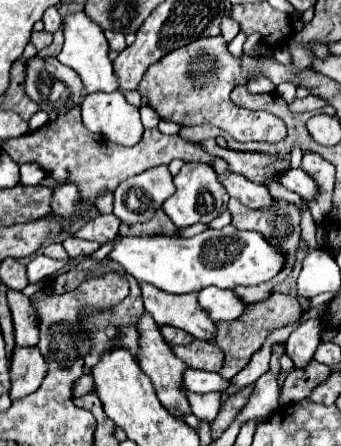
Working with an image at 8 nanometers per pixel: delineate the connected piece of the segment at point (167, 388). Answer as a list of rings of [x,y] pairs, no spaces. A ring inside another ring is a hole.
[[[148,311],[142,313],[142,317],[140,317],[138,323],[136,323],[136,329],[138,329],[138,333],[140,333],[140,341],[138,341],[140,349],[138,349],[138,355],[136,355],[138,365],[140,365],[142,371],[152,379],[152,385],[154,385],[154,389],[156,389],[156,395],[158,395],[160,403],[162,403],[172,415],[176,415],[176,419],[182,419],[182,413],[190,413],[190,405],[188,405],[188,399],[184,397],[184,383],[182,383],[182,371],[186,369],[186,363],[180,361],[180,359],[172,353],[170,345],[162,339],[162,333],[160,333],[158,325],[154,323],[154,319],[152,319],[152,315],[150,315]]]

